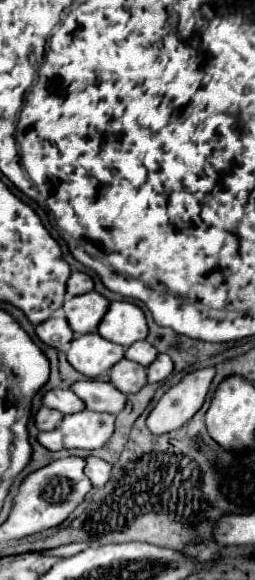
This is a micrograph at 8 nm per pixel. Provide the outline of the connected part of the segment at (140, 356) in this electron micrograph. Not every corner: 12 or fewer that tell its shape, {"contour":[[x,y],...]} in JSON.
{"contour":[[150,342],[128,346],[124,356],[146,366],[158,356]]}

